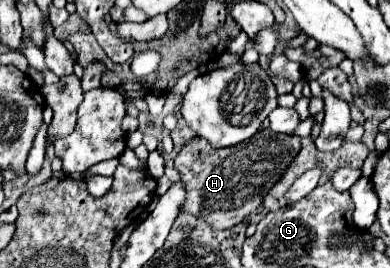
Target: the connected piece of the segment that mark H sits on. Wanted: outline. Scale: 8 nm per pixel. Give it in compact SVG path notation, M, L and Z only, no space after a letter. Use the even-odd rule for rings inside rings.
M260 129L248 141L240 145L212 149L208 141L196 137L174 159L174 167L182 173L182 181L188 189L184 213L192 213L208 221L216 229L228 229L238 225L248 213L262 205L264 195L280 179L286 165L300 151L300 137L274 135L270 129Z

